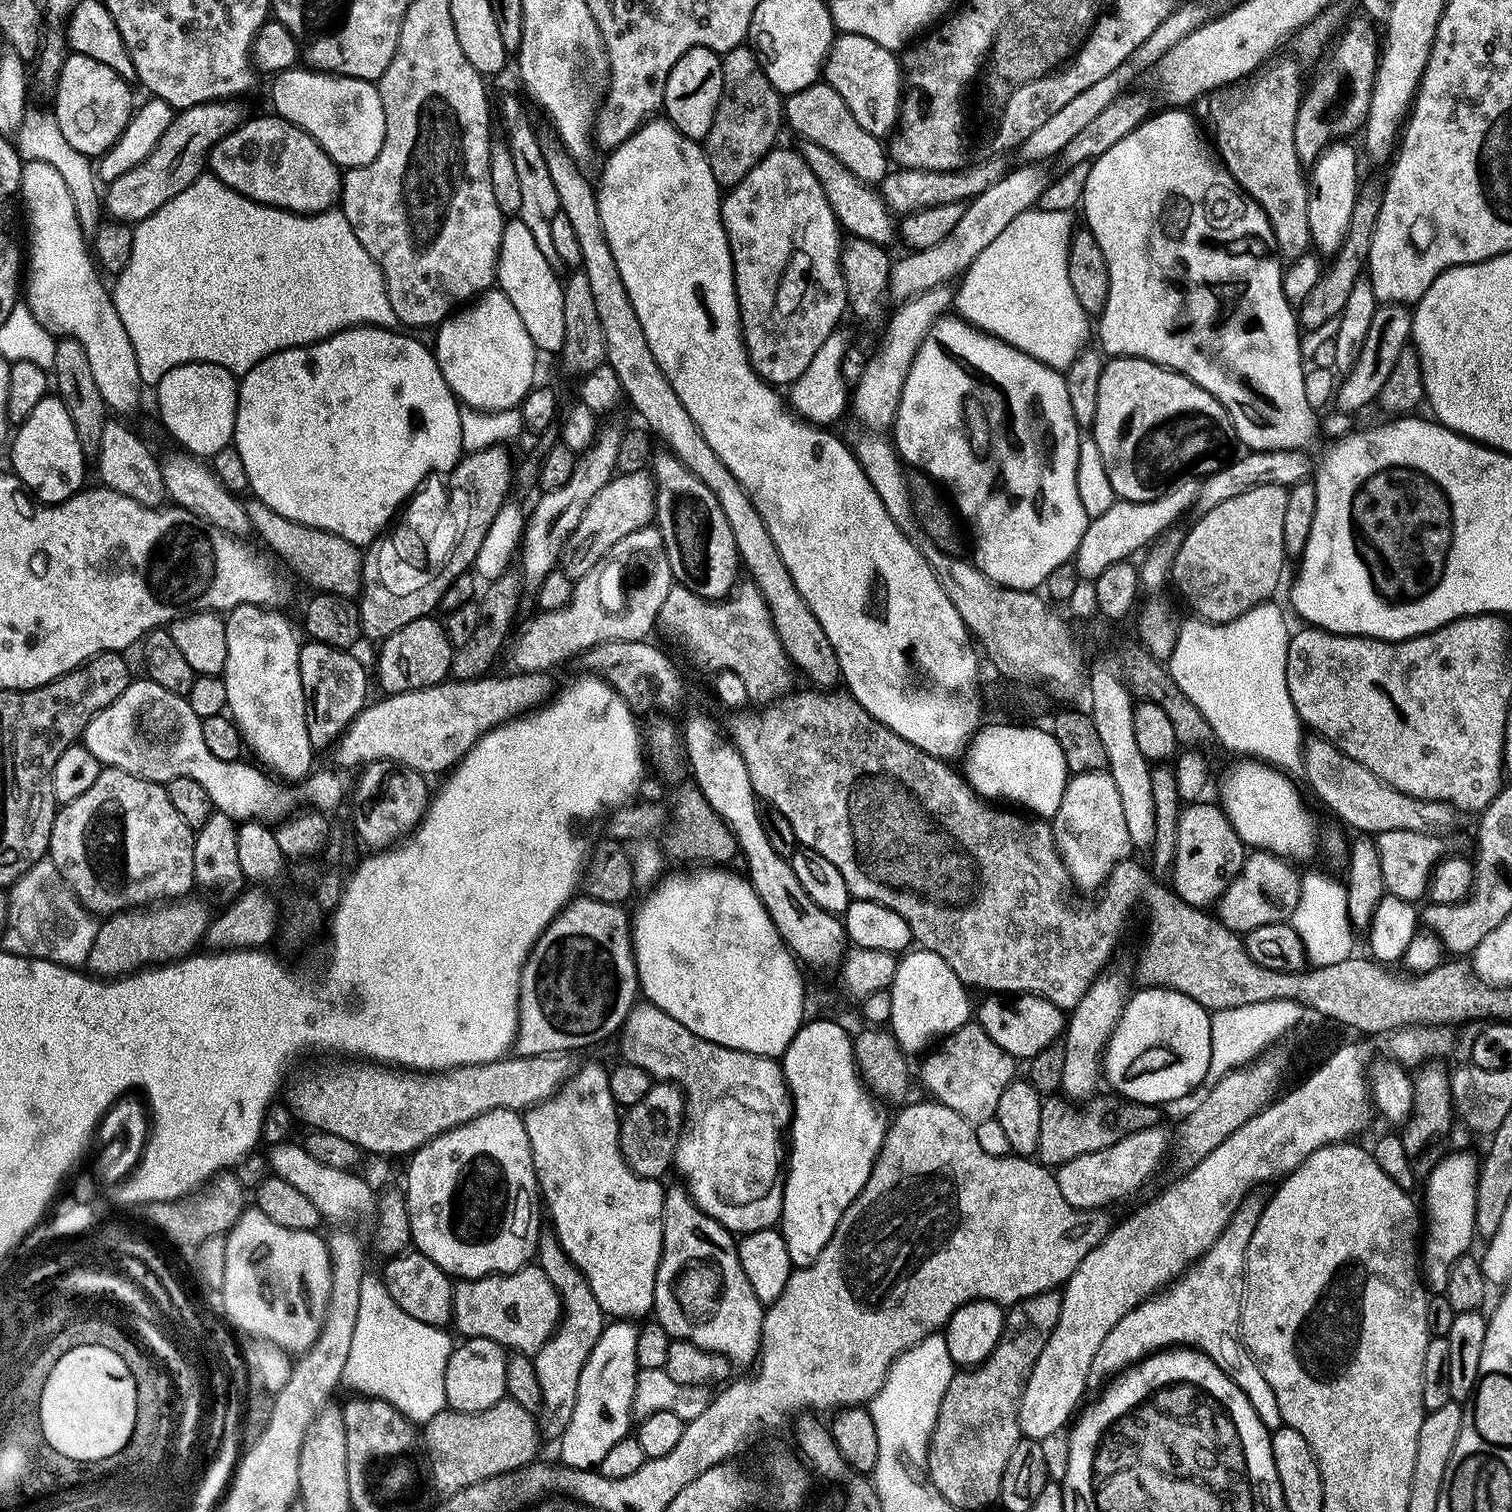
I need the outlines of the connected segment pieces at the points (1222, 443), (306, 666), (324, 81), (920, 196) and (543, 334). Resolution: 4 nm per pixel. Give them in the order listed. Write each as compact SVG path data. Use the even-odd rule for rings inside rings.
M1117 356L1105 363L1102 379L1098 381L1098 414L1094 416L1090 434L1096 440L1098 454L1102 454L1113 493L1121 500L1139 504L1157 500L1172 487L1174 478L1200 474L1196 472L1211 473L1234 445L1228 411L1209 392L1189 376L1140 356Z
M308 642L300 649L300 677L302 678L302 690L304 691L304 705L306 706L306 722L308 723L308 733L310 734L310 742L314 746L320 746L320 744L331 745L333 741L340 736L344 729L348 726L353 718L364 709L368 696L368 676L370 680L370 672L360 665L360 660L356 656L351 656L348 650L344 648L335 648L334 646L326 646L325 644L318 644L315 642Z
M300 66L279 73L273 80L276 80L272 84L275 115L310 133L341 169L366 166L378 158L378 150L382 150L386 138L386 114L382 114L380 90L373 81L334 76Z
M992 156L983 164L974 164L960 172L922 172L913 168L900 168L889 171L880 181L878 191L883 197L884 204L896 214L917 212L923 208L932 208L935 204L971 202L1005 176L1004 162L1006 162L1004 156Z
M512 218L505 223L502 242L500 243L500 253L496 259L496 279L500 291L510 298L514 310L518 310L522 322L526 326L526 331L530 333L530 338L534 346L541 353L556 352L563 353L564 339L566 338L566 314L564 313L564 284L556 277L557 269L548 261L546 254L538 250L538 242L534 242L534 234L530 234L530 229L526 222L519 218Z

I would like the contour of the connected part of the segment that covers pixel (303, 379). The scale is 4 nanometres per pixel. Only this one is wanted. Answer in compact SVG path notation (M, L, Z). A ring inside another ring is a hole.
M375 326L347 328L344 332L336 332L333 336L319 340L317 344L272 352L262 362L254 365L249 372L243 373L236 394L234 447L238 450L238 454L242 454L242 462L246 465L248 487L255 499L270 506L270 510L282 514L282 518L311 528L321 528L330 534L338 534L346 538L346 542L365 546L364 544L370 543L372 539L375 541L389 527L390 521L397 515L401 505L427 481L429 476L436 473L451 473L452 469L460 463L465 442L460 421L461 411L461 405L450 390L446 378L442 378L436 353L429 345L427 348L422 341L415 340L412 336L403 336L400 330Z

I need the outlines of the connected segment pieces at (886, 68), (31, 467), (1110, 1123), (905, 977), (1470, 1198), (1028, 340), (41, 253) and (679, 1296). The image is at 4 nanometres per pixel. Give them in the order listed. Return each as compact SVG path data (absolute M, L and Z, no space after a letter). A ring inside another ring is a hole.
M846 32L837 35L832 41L832 49L828 51L822 76L828 85L842 94L842 102L850 106L850 114L854 114L862 130L870 130L870 134L884 138L897 127L902 111L902 64L893 49L878 46L878 42L862 34Z
M44 396L42 402L38 402L38 406L30 410L28 417L18 425L15 432L11 471L39 503L61 504L85 487L86 449L80 445L78 430L59 396Z
M1053 1094L1042 1103L1042 1126L1040 1127L1039 1161L1046 1166L1059 1166L1078 1158L1114 1146L1122 1138L1147 1128L1157 1127L1161 1123L1159 1107L1150 1104L1129 1102L1111 1095L1093 1095L1091 1098L1073 1102L1060 1094Z
M923 950L915 951L909 951L899 957L890 989L892 994L890 1031L892 1037L899 1041L900 1048L906 1054L920 1051L923 1053L925 1050L931 1049L941 1038L950 1035L951 1032L956 1032L961 1026L969 1023L971 1016L968 1015L971 1012L973 1015L974 1012L974 1004L968 1001L969 989L958 978L958 974L954 974L954 970L950 970L950 966L946 966L946 962L942 962L942 958L938 958L938 954Z
M1468 1152L1449 1153L1440 1160L1438 1166L1426 1178L1426 1196L1424 1198L1424 1239L1422 1242L1422 1274L1425 1287L1433 1295L1443 1295L1446 1288L1449 1271L1454 1262L1462 1255L1465 1255L1471 1248L1470 1240L1475 1239L1476 1231L1476 1210L1477 1210L1477 1176L1479 1173L1479 1159Z
M1062 210L1018 214L974 258L956 292L955 311L963 319L1057 370L1067 369L1076 361L1090 330L1087 323L1064 324L1064 320L1086 320L1068 273L1068 251L1074 237L1072 218L1072 212ZM1040 320L1060 320L1060 324L1040 324Z
M30 161L20 170L19 199L22 201L22 208L24 204L25 210L28 211L28 244L26 240L28 307L31 308L34 318L38 318L41 326L47 328L49 332L77 340L82 350L86 350L94 382L98 382L98 390L113 413L134 411L142 391L138 358L134 354L130 334L126 334L126 326L122 326L122 318L118 318L118 310L112 302L109 289L107 287L104 289L104 284L100 281L101 273L90 255L89 245L87 243L84 245L86 235L79 226L71 191L67 189L66 182L62 180L61 174L54 166L44 161Z
M669 1187L664 1193L664 1253L660 1256L652 1303L655 1323L663 1326L672 1340L688 1340L694 1346L726 1357L733 1365L748 1364L751 1360L753 1363L760 1355L765 1305L754 1294L754 1286L750 1286L746 1270L742 1270L733 1233L720 1225L715 1215L699 1208L691 1195L683 1187L680 1188Z

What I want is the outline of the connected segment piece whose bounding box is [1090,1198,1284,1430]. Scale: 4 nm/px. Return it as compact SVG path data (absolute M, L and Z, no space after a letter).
M1245 1199L1231 1222L1199 1260L1189 1267L1171 1286L1148 1297L1134 1310L1130 1310L1116 1323L1114 1330L1102 1338L1098 1354L1094 1354L1093 1381L1103 1376L1119 1374L1129 1366L1173 1346L1187 1346L1209 1356L1220 1369L1246 1394L1250 1406L1269 1430L1284 1427L1282 1410L1278 1410L1278 1398L1270 1390L1270 1382L1262 1374L1252 1355L1240 1338L1240 1315L1244 1309L1246 1277L1244 1267L1248 1257L1250 1238L1260 1217L1261 1201Z

